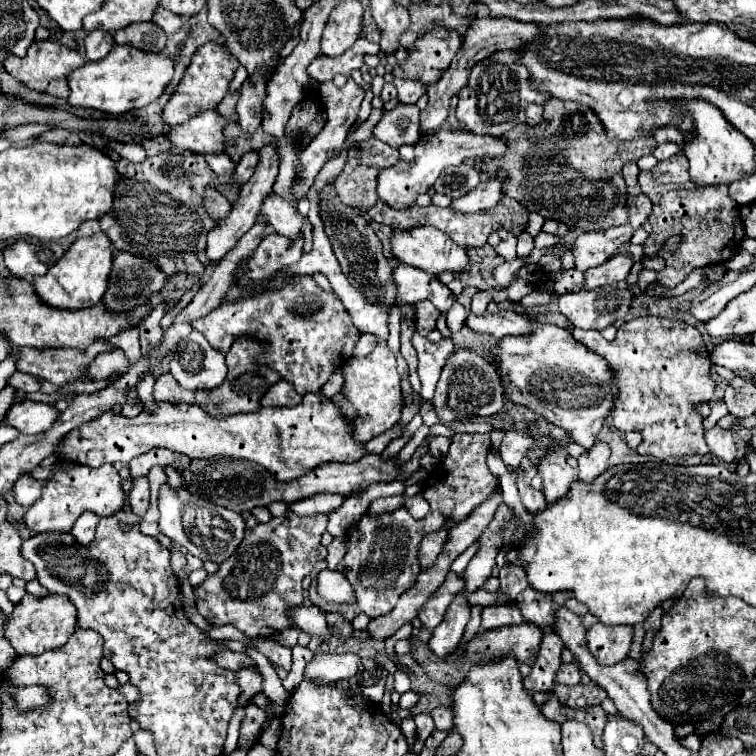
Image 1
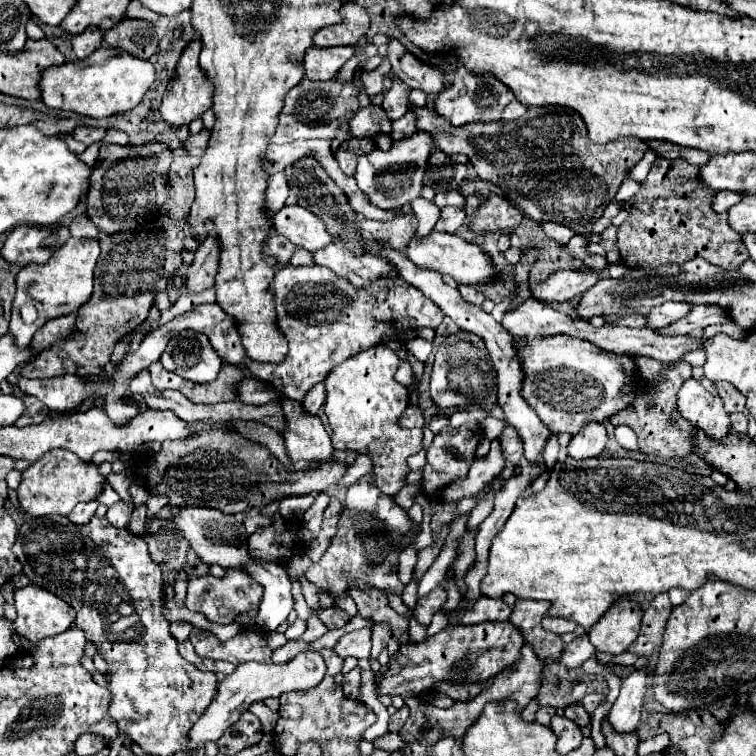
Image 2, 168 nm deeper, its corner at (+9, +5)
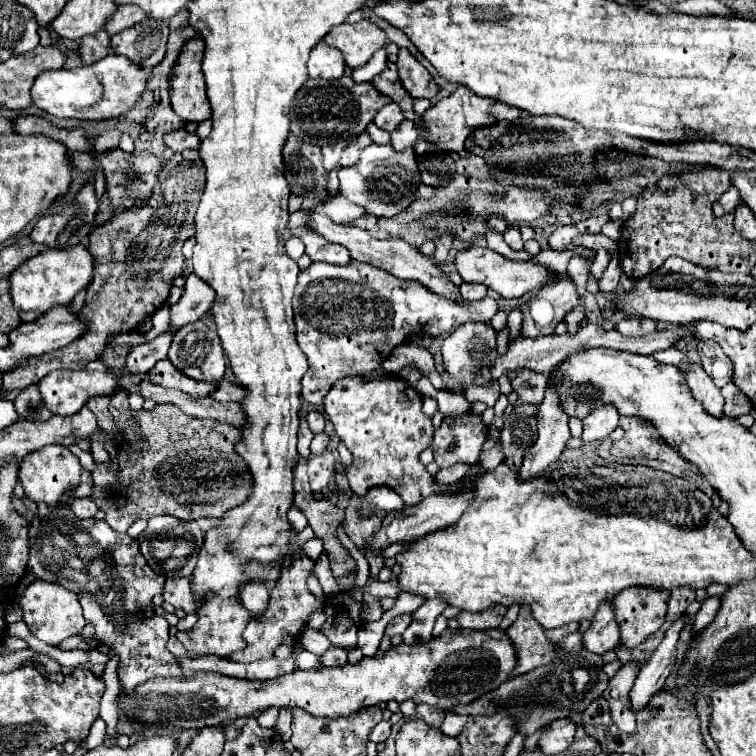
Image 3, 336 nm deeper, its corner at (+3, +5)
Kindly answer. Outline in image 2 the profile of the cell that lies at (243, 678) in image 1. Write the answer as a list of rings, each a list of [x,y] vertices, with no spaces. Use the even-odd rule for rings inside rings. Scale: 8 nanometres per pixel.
[[[317,651],[299,653],[293,661],[283,663],[283,665],[275,665],[275,663],[241,663],[241,665],[237,665],[237,669],[219,683],[219,691],[217,691],[215,699],[211,701],[211,707],[207,707],[203,717],[195,723],[195,727],[191,727],[191,731],[189,731],[191,751],[195,751],[195,747],[205,745],[209,741],[217,741],[229,725],[239,721],[239,715],[243,711],[247,711],[251,703],[265,701],[269,697],[279,697],[281,693],[287,693],[287,691],[311,689],[323,679],[323,675],[325,675],[325,663]]]

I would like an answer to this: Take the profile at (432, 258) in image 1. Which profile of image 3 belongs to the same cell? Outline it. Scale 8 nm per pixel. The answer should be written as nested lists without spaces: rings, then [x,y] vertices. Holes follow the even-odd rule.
[[[473,245],[471,249],[461,251],[455,257],[455,267],[457,267],[457,273],[463,277],[465,283],[481,283],[481,285],[493,289],[495,293],[499,293],[505,299],[521,297],[521,295],[529,293],[531,289],[541,287],[547,279],[555,279],[555,277],[551,277],[547,273],[545,267],[541,267],[537,263],[531,263],[531,261],[509,261],[503,255],[491,251],[489,247],[481,247],[481,245]]]

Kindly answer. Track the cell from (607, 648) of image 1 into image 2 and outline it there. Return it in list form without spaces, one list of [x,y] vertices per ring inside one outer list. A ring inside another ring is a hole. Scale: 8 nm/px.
[[[627,599],[615,601],[615,607],[599,619],[589,631],[591,643],[597,651],[605,651],[611,655],[623,653],[639,635],[643,617],[643,607],[635,607],[635,603],[627,603]]]

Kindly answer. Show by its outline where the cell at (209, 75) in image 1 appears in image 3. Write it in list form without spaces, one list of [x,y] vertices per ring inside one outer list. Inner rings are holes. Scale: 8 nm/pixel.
[[[199,35],[189,39],[171,73],[171,107],[185,121],[203,121],[211,117],[211,105],[205,95],[205,79],[201,75],[205,43]]]

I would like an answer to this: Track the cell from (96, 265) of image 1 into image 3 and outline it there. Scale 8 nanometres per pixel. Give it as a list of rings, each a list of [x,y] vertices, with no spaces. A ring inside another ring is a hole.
[[[71,245],[65,249],[45,249],[39,255],[25,261],[13,275],[9,277],[11,283],[11,297],[17,309],[21,311],[39,311],[45,313],[57,305],[69,305],[73,297],[87,289],[93,279],[95,257],[83,245]]]

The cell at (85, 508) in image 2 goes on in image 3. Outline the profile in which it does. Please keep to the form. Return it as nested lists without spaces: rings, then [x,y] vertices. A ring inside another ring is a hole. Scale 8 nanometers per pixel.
[[[77,497],[77,499],[73,499],[71,501],[71,509],[75,511],[75,515],[79,519],[91,519],[99,511],[97,503],[91,497]]]

